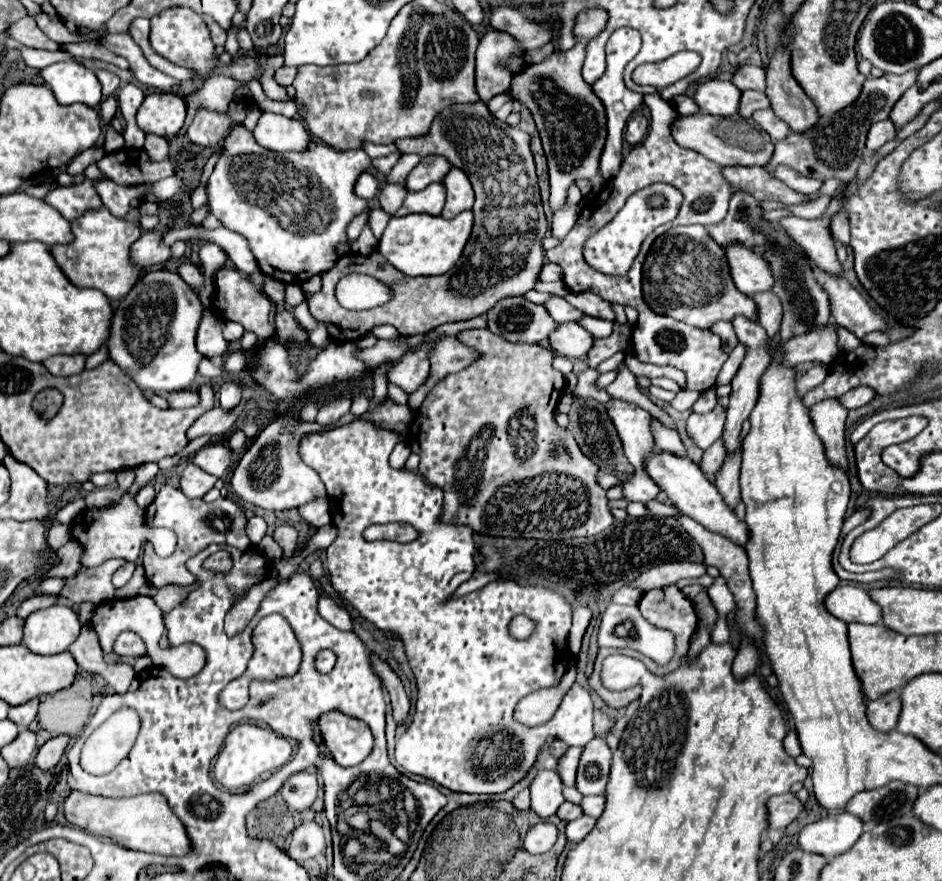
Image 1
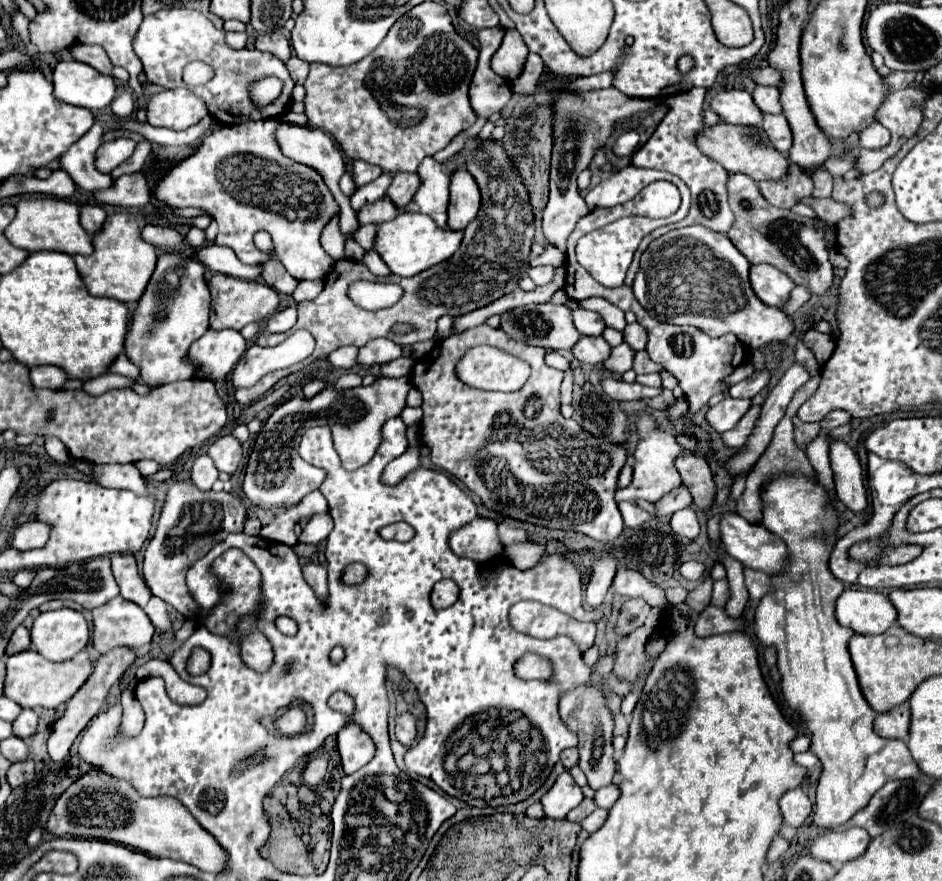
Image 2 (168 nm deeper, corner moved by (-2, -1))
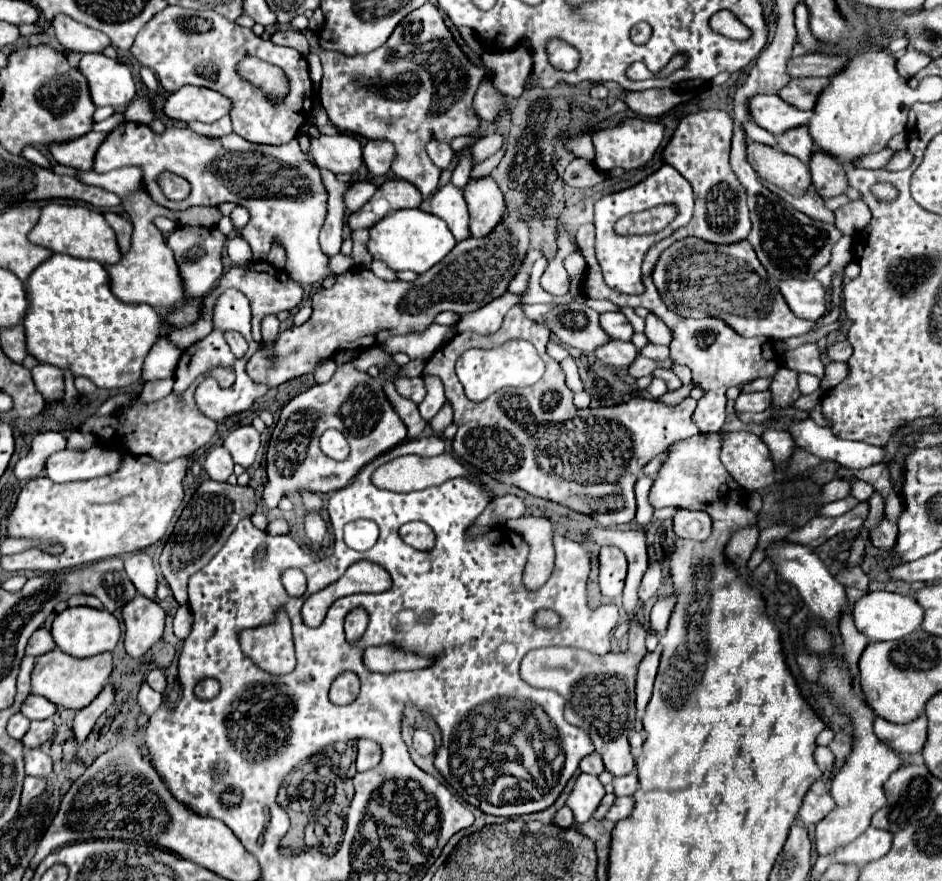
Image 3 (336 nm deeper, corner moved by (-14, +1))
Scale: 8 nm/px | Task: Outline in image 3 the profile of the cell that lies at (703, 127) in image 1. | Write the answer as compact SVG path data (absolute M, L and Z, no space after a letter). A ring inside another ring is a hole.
M750 142L748 160L752 162L760 178L776 184L792 196L802 196L812 186L808 166L802 166L802 162L790 158L786 152L758 142Z

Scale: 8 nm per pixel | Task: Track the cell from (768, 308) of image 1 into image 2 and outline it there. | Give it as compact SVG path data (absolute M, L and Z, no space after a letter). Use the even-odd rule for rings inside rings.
M796 286L796 288L790 292L790 300L788 300L786 306L782 308L782 312L784 312L786 316L792 316L804 302L808 302L808 298L810 298L810 292L808 292L806 288L802 288L802 286Z

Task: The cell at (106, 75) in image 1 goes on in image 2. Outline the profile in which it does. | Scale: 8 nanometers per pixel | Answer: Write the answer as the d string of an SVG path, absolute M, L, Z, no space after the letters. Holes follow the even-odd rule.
M78 44L78 46L72 46L72 56L80 62L86 62L88 66L96 68L98 72L106 74L106 76L112 76L112 62L110 58L106 56L106 52L98 46L84 46L84 44Z

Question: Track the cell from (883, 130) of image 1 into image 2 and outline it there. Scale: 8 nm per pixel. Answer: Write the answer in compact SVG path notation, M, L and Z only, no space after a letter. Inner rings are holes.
M872 122L870 126L864 128L864 132L860 132L862 148L882 148L886 146L888 140L890 140L890 132L880 122Z

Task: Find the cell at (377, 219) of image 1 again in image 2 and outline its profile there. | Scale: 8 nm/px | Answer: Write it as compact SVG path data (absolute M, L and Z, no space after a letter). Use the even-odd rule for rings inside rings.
M368 224L368 226L360 226L358 232L356 232L356 242L364 248L364 250L370 250L372 244L376 240L376 226L374 224Z

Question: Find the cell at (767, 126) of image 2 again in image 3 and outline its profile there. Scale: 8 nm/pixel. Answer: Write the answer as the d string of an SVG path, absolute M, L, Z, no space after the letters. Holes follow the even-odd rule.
M802 126L802 130L788 130L786 134L780 134L776 138L778 138L778 148L782 152L798 158L804 164L810 162L814 154L814 142L810 142L810 134L806 126Z

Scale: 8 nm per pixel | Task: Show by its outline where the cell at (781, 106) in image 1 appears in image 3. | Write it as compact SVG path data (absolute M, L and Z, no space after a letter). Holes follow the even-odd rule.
M816 152L814 158L810 160L810 172L812 172L812 186L824 200L840 196L848 190L844 164L838 162L836 158L830 158L828 154Z

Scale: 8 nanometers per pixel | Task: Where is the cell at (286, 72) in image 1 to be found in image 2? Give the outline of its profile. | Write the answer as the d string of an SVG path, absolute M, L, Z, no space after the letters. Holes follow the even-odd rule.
M292 56L288 62L286 62L286 68L290 72L290 78L294 80L294 84L304 84L306 76L308 76L308 64L298 60L296 56Z

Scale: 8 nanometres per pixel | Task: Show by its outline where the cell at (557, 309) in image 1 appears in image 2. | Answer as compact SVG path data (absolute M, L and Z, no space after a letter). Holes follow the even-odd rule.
M584 308L572 310L572 322L574 322L576 330L580 334L586 334L586 336L600 336L604 326L606 326L604 320L596 312L590 312Z

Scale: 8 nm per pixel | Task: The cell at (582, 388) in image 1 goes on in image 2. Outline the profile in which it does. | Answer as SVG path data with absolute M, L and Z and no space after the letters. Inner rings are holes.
M614 376L602 378L602 390L616 402L630 402L630 400L650 400L662 394L662 388L642 386L638 382L624 382Z

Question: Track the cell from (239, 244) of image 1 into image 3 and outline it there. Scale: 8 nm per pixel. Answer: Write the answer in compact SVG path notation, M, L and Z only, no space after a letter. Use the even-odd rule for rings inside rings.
M236 206L236 208L234 208L234 212L230 214L230 218L232 218L232 222L234 222L234 226L236 226L236 228L244 228L244 226L248 224L250 214L248 214L248 210L246 210L246 208Z

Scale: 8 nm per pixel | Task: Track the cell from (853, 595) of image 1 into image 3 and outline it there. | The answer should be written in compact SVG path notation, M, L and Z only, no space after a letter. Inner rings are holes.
M870 592L864 598L860 598L854 606L854 622L856 628L866 634L872 642L874 640L898 640L908 634L912 634L916 628L920 628L924 620L924 610L914 598L892 594L892 592Z

